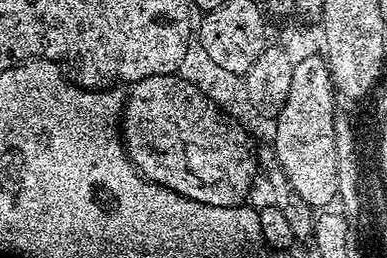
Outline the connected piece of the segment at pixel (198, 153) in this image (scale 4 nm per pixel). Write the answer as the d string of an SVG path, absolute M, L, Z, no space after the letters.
M176 75L137 80L128 92L119 113L119 132L129 161L146 180L207 206L235 208L246 203L255 179L255 148L253 152L248 134L229 117L232 115L217 108L198 85L188 84Z

